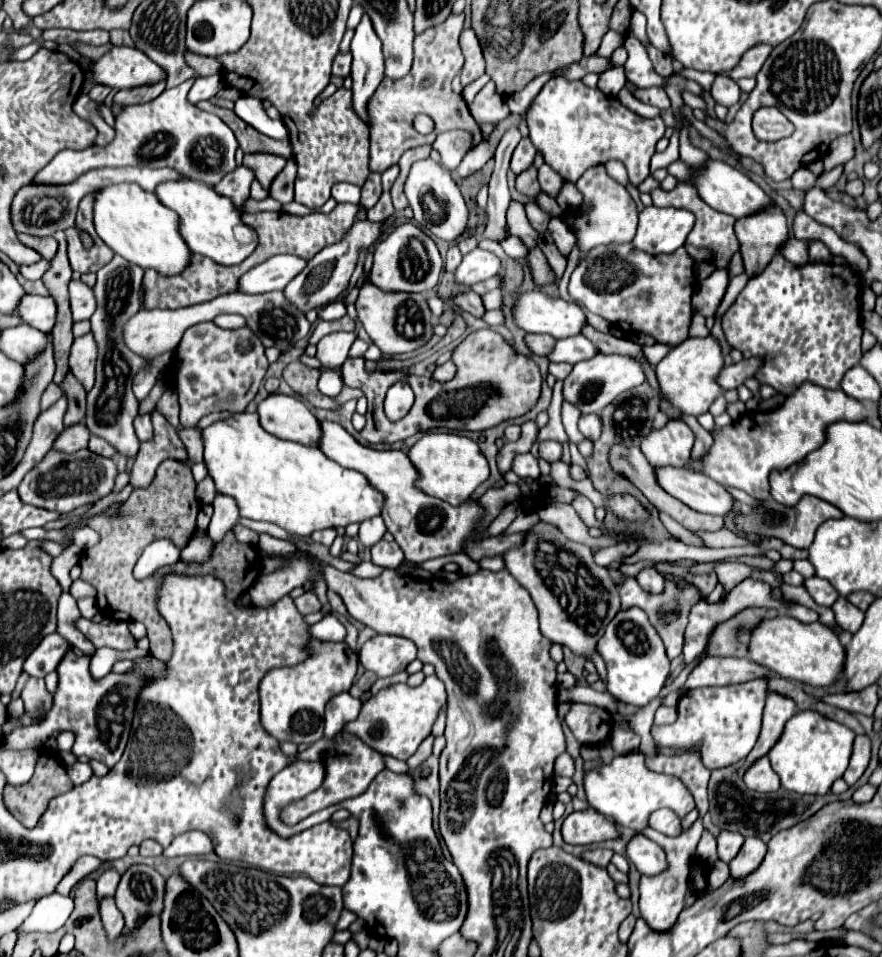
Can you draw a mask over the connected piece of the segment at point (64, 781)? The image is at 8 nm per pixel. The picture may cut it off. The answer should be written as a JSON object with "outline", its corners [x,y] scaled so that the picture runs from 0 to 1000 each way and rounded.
{"outline":[[[48,782],[45,784],[45,790],[43,790],[43,796],[41,796],[41,805],[39,805],[39,811],[34,813],[34,817],[25,819],[25,821],[5,821],[5,842],[9,844],[9,848],[23,857],[29,865],[39,865],[43,861],[43,857],[48,855],[48,851],[52,848],[54,840],[59,834],[82,825],[84,819],[79,817],[77,809],[75,809],[75,803],[70,800],[70,796],[66,794],[66,788],[61,784],[54,784],[54,782]]]}

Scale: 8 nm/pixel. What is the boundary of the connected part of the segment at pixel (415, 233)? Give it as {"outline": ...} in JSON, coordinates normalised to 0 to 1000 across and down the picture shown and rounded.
{"outline":[[[467,232],[447,238],[447,242],[426,257],[422,274],[417,293],[433,305],[485,305],[497,297],[503,278],[490,249],[481,247],[481,242],[476,242]]]}

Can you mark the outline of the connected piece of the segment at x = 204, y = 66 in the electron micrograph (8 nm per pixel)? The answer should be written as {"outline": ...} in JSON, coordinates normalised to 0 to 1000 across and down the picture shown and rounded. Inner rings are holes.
{"outline":[[[211,52],[211,67],[215,67],[215,71],[220,71],[220,75],[224,79],[238,79],[238,77],[247,77],[249,69],[245,67],[245,61],[234,61],[234,59],[224,59],[220,54]]]}

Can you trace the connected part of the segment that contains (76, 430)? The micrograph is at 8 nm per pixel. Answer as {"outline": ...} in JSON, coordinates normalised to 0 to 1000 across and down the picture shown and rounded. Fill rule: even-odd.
{"outline":[[[84,443],[79,447],[75,447],[61,462],[61,468],[68,470],[68,472],[88,472],[93,468],[100,466],[100,460],[102,460],[102,449],[98,443]]]}

